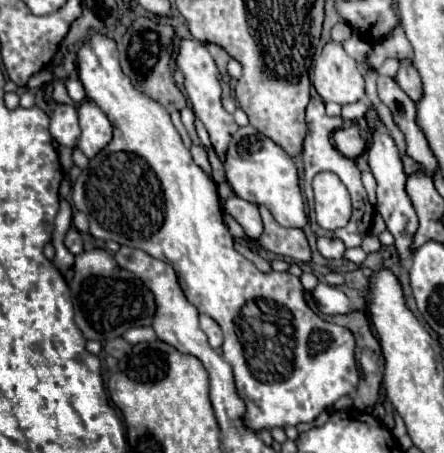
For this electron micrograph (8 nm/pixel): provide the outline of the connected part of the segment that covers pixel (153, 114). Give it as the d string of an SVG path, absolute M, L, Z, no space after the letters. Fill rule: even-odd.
M89 30L87 42L77 50L77 58L77 78L87 98L95 102L113 124L113 140L89 160L89 168L73 182L71 198L75 208L87 214L91 222L89 232L101 240L115 240L139 248L149 256L165 256L177 274L185 298L223 328L223 358L233 366L237 390L247 404L245 420L255 432L261 428L271 430L275 426L283 428L287 424L297 426L299 422L313 422L341 396L351 396L359 384L353 334L343 326L319 318L307 306L297 276L289 272L259 272L233 248L233 236L225 226L215 182L193 162L169 112L127 80L127 74L119 68L117 42L99 30Z

